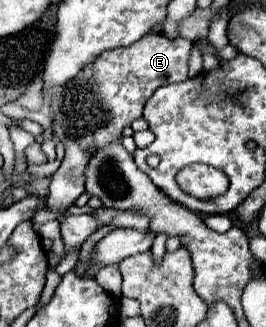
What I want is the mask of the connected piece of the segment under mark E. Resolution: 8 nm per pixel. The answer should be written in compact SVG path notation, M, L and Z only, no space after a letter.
M151 32L127 48L105 50L71 82L51 90L49 108L53 116L53 134L65 144L65 158L53 174L47 196L49 208L59 214L57 220L67 216L67 208L85 192L83 176L91 156L99 148L123 138L123 128L143 116L147 100L159 86L187 80L187 58L191 46L193 42L185 38L171 40L165 34Z

